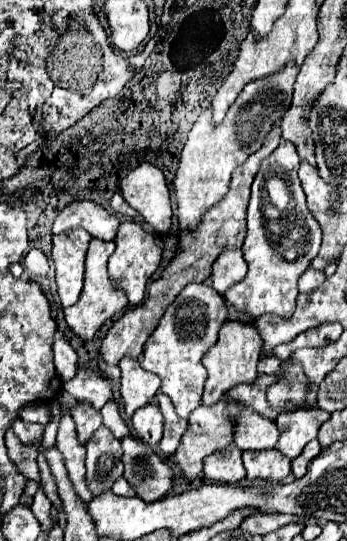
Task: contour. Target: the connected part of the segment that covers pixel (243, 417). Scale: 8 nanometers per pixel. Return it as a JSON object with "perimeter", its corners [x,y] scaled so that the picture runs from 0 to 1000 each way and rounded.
{"perimeter":[[[666,747],[654,762],[666,762],[666,780],[677,784],[671,817],[695,832],[793,828],[804,810],[793,776],[769,776],[769,769],[723,762],[723,754],[689,754],[689,747]]]}

